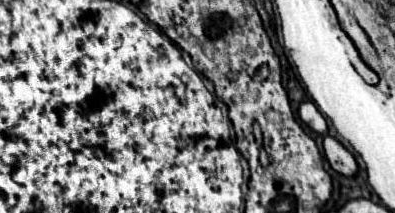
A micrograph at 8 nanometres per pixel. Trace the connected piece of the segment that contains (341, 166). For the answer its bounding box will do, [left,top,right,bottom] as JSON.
[322,136,357,176]

